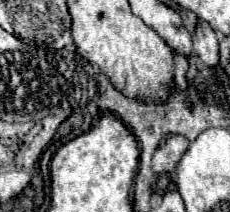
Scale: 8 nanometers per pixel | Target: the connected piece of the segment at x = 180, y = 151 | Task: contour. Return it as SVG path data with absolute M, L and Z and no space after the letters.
M174 135L166 141L166 145L162 145L154 157L152 157L152 169L156 175L166 175L166 173L174 173L176 163L180 161L180 157L184 155L184 151L188 149L190 141L186 141L180 135Z

